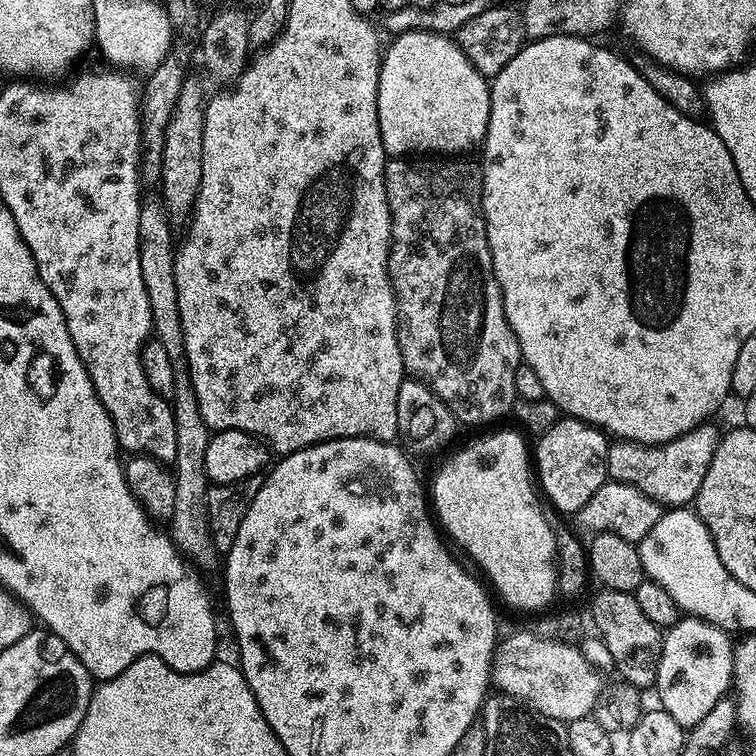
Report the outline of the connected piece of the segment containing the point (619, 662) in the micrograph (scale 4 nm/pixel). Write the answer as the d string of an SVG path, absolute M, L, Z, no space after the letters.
M600 588L592 600L592 624L608 651L614 667L620 671L625 685L633 689L651 689L656 682L656 663L660 657L662 630L638 607L635 595L631 592L619 592L609 588Z

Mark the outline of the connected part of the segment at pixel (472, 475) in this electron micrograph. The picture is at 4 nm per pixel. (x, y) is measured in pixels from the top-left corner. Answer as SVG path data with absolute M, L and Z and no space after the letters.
M519 431L516 432L492 432L489 436L458 449L433 478L432 488L430 484L430 504L434 509L435 519L442 528L444 523L443 531L448 531L472 555L473 562L488 575L487 583L494 592L496 587L495 595L500 595L512 608L525 608L526 611L535 613L537 610L547 609L551 605L548 603L558 596L556 547L552 527L550 522L546 522L542 500L534 483L529 445L527 448L524 445L525 437Z

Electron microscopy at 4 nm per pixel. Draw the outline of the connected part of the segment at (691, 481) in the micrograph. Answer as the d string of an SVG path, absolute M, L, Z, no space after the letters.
M712 422L697 424L686 434L665 444L639 444L633 440L616 438L609 443L606 454L608 474L613 480L642 490L642 494L654 498L662 506L688 506L696 499L702 486L702 478L706 478L706 470L710 470L710 462L714 462L714 454L720 446L721 439L721 429L716 429Z

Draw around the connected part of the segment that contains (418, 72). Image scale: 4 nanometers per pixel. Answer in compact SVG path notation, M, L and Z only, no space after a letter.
M414 30L404 32L400 36L391 37L392 45L385 47L382 52L380 62L380 81L378 82L378 126L382 134L382 146L385 153L392 158L408 158L413 154L472 154L472 152L483 145L486 138L486 130L490 122L490 94L492 93L489 81L466 58L466 54L461 50L459 44L451 35L442 32L423 32Z

